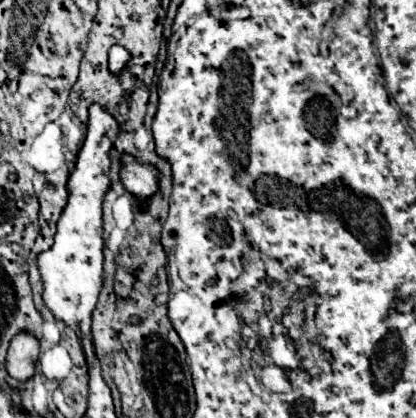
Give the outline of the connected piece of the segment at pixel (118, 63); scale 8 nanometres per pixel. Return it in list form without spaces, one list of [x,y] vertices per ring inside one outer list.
[[[113,45],[109,49],[109,69],[111,69],[111,73],[123,71],[127,61],[129,61],[129,51],[127,49],[123,49],[121,45]]]

